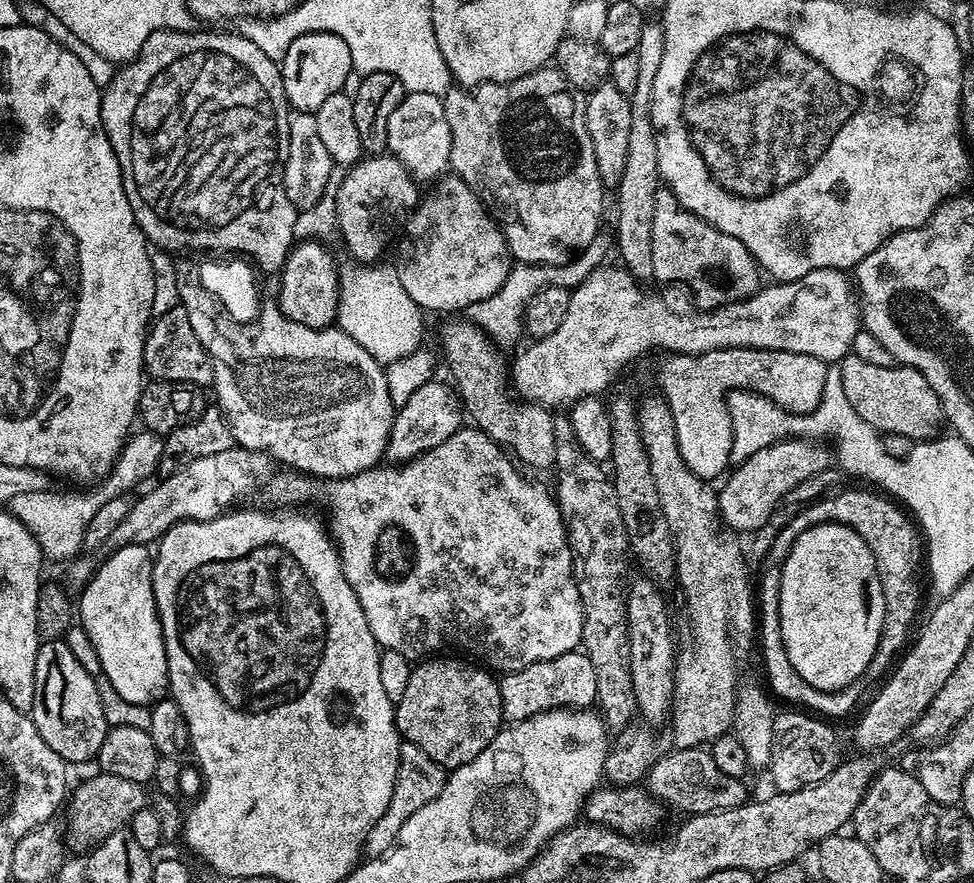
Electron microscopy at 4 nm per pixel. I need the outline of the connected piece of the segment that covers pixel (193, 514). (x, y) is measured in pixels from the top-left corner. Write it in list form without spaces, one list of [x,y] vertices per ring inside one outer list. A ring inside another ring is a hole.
[[[233,446],[207,458],[197,458],[190,466],[182,466],[174,474],[163,477],[145,496],[131,501],[126,518],[114,526],[103,547],[115,550],[127,544],[145,546],[159,541],[165,532],[185,520],[217,520],[229,510],[235,509],[243,496],[263,489],[274,475],[274,460],[267,452],[255,452],[249,448]]]

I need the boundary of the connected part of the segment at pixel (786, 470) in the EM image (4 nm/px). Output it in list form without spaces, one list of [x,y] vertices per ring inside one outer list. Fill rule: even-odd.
[[[789,438],[758,450],[739,465],[740,469],[725,482],[724,489],[719,489],[719,519],[729,529],[740,534],[762,527],[767,522],[772,507],[787,492],[794,491],[803,480],[818,475],[827,466],[828,460],[830,464],[829,449],[827,452],[826,449],[820,447],[824,446],[817,446],[815,443],[799,438]],[[752,492],[757,492],[760,497],[757,500],[748,500]]]

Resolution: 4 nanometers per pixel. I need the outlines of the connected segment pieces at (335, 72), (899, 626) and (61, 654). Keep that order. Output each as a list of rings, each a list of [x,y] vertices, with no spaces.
[[[311,32],[294,42],[286,50],[283,60],[279,61],[278,71],[282,78],[284,96],[289,105],[298,112],[313,114],[330,98],[330,94],[341,91],[345,87],[348,75],[353,75],[350,48],[342,38],[329,32]]]
[[[840,492],[837,496],[828,496],[825,500],[816,500],[813,504],[806,505],[797,516],[790,517],[777,530],[776,537],[768,548],[766,561],[769,568],[783,568],[788,551],[797,538],[819,524],[845,524],[850,530],[857,532],[876,559],[884,595],[884,625],[872,659],[876,666],[888,664],[892,659],[895,661],[909,643],[908,631],[911,630],[912,623],[916,620],[916,611],[920,608],[919,572],[922,572],[922,536],[917,525],[903,507],[897,506],[883,495],[880,496],[875,496],[872,492]]]
[[[63,638],[45,640],[40,645],[34,666],[34,702],[30,713],[38,734],[65,762],[80,764],[99,753],[109,727],[98,702],[96,677],[82,670],[82,662],[70,654]]]

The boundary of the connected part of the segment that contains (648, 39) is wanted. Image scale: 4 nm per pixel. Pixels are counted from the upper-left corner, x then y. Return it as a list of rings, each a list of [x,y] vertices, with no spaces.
[[[645,23],[642,38],[635,50],[638,62],[638,86],[634,86],[630,97],[630,146],[626,150],[626,170],[622,170],[620,185],[614,189],[616,196],[616,248],[620,251],[623,267],[637,280],[651,281],[652,275],[652,231],[654,230],[654,198],[661,183],[656,150],[656,130],[652,127],[652,99],[654,78],[658,78],[658,66],[662,66],[664,49],[663,23]]]

